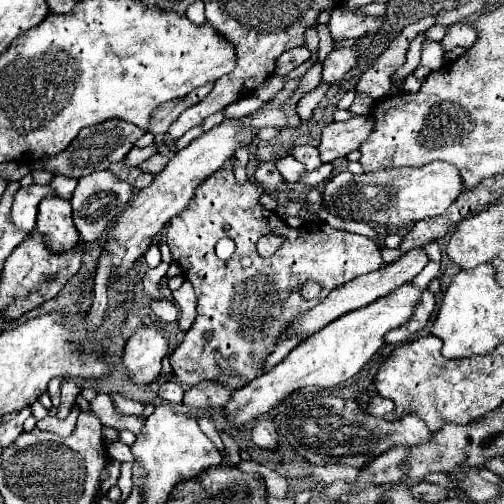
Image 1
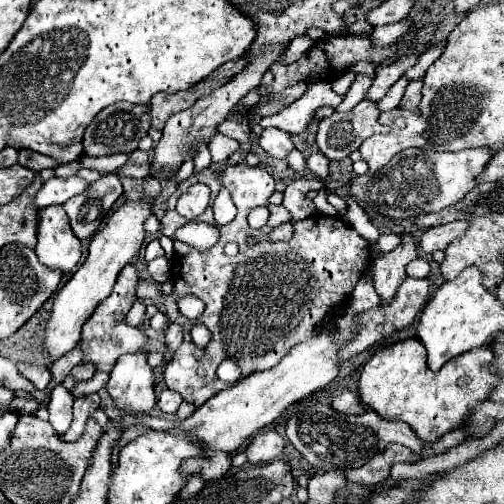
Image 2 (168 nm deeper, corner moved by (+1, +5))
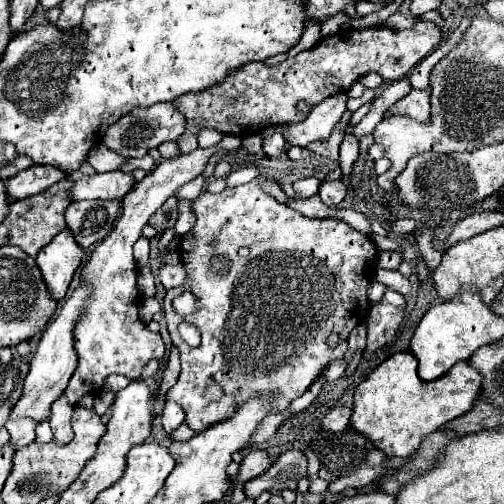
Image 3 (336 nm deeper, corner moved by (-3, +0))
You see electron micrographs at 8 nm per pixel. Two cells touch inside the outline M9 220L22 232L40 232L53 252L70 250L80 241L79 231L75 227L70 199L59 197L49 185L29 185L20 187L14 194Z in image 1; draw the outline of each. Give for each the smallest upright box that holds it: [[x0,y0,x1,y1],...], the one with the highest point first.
[[9,185,55,233],[36,195,80,252]]

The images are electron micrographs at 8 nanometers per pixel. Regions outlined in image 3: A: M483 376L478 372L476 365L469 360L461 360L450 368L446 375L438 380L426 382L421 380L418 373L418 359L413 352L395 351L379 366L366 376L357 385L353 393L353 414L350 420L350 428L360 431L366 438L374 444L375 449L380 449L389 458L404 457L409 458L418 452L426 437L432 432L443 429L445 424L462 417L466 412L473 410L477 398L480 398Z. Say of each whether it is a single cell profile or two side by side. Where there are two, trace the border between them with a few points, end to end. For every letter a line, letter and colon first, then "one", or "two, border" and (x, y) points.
A: one

